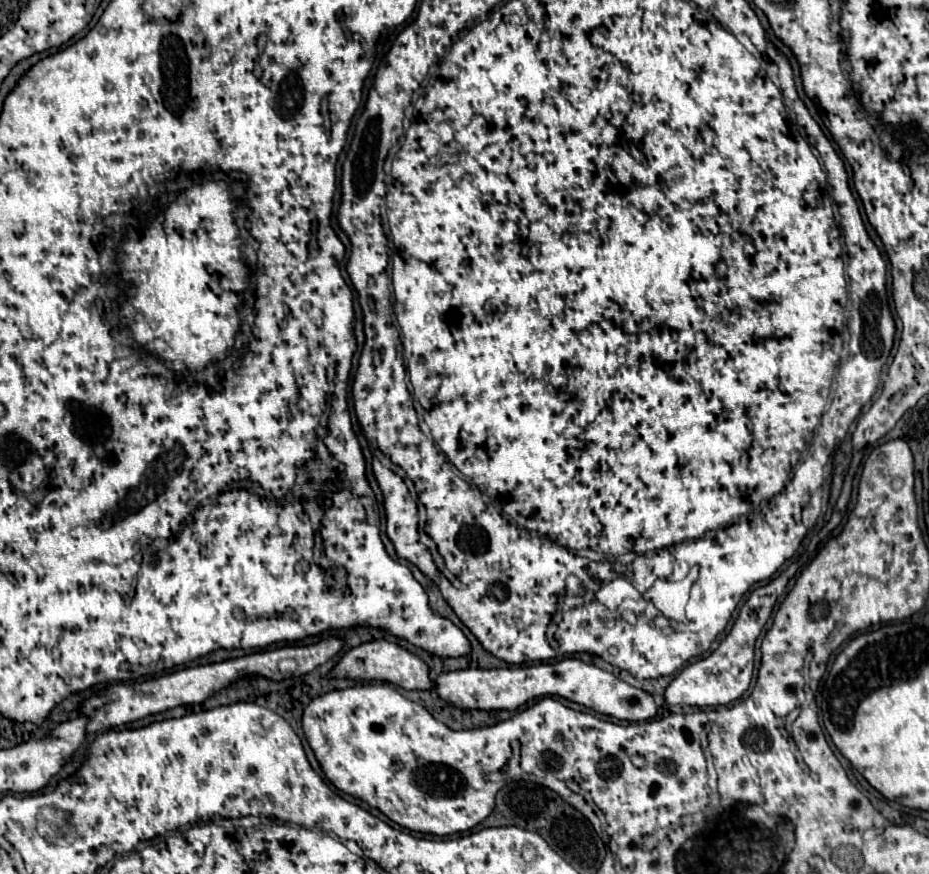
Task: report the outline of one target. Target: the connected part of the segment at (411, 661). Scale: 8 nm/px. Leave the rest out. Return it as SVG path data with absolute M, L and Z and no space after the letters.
M375 639L369 643L361 643L359 647L353 647L345 653L345 657L337 663L337 667L331 671L333 677L351 677L351 679L377 679L387 681L393 685L399 685L403 689L435 689L435 681L429 677L429 665L417 657L415 653L403 649L397 643L391 643L387 639Z

